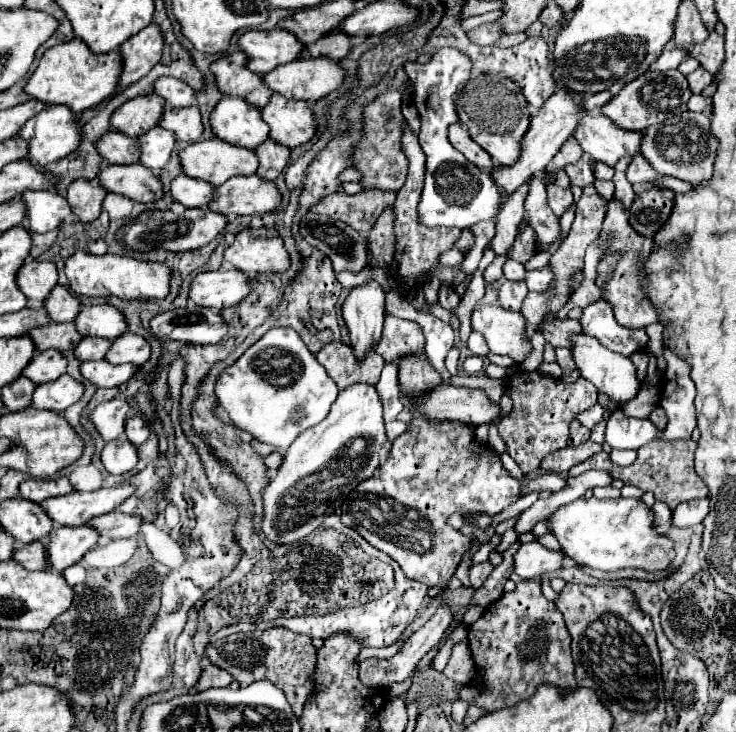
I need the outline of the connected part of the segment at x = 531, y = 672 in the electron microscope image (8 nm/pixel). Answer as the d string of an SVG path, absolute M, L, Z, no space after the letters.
M521 581L515 591L503 593L501 599L491 603L485 613L469 625L469 649L477 669L477 681L467 683L459 691L459 699L469 705L479 705L485 711L499 711L513 707L515 703L529 699L539 683L555 683L559 687L575 687L573 659L571 659L571 635L565 627L563 615L557 611L555 603L547 601L541 593L539 581Z

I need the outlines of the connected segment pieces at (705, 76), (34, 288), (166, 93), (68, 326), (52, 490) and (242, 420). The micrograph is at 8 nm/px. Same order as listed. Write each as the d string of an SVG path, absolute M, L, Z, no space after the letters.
M699 67L697 71L693 71L693 73L687 75L687 81L689 81L689 89L691 89L691 93L701 93L701 91L703 91L713 79L715 79L715 77L713 77L709 71L705 71L703 67Z
M27 261L19 275L17 275L17 285L25 293L27 299L33 301L45 301L53 287L57 287L59 275L55 263L41 263L41 261Z
M163 77L155 81L155 93L161 95L167 105L171 107L189 107L197 103L197 93L193 87L189 87L185 81L179 81L175 77Z
M49 323L45 327L35 327L29 331L33 341L37 343L37 349L57 349L57 351L69 351L77 347L83 335L77 335L77 327L73 323Z
M57 475L55 479L53 477L49 477L49 479L27 479L21 483L19 489L21 489L21 495L25 499L35 501L35 503L43 503L45 499L67 495L67 493L75 491L71 481L65 475Z
M275 327L221 375L215 393L219 405L239 429L249 431L263 443L289 449L305 429L313 427L315 415L327 415L339 389L333 379L329 379L325 367L321 367L315 355L305 347L297 331Z

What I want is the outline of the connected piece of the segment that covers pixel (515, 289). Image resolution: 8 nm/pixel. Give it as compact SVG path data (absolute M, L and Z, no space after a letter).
M507 281L499 289L499 303L503 309L519 312L521 303L525 299L529 290L523 281Z

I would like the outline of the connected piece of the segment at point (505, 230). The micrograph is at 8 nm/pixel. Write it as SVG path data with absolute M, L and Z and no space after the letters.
M525 181L525 185L521 185L515 193L511 193L511 197L503 205L501 213L497 215L497 233L491 241L491 247L497 255L507 255L507 251L515 243L517 225L521 223L523 213L525 213L523 205L525 205L525 197L529 193L529 183L531 181Z

